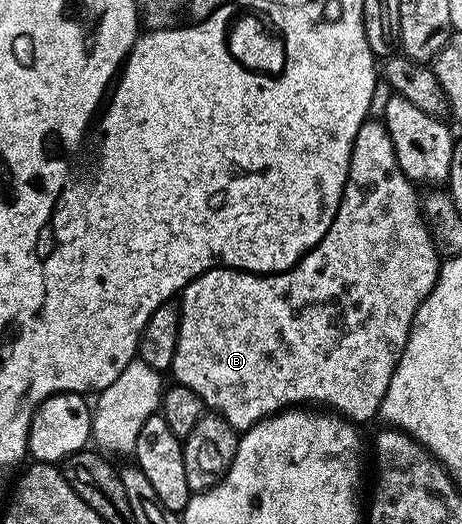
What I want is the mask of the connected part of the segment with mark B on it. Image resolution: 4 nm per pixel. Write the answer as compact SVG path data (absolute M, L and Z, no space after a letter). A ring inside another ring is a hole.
M377 119L367 121L364 127L360 127L360 135L356 135L356 147L352 151L352 167L342 206L338 212L338 221L332 223L332 231L324 235L321 243L306 254L296 268L273 275L241 273L239 269L209 269L180 294L179 341L172 368L174 381L179 386L194 391L207 410L222 417L236 431L250 429L253 425L268 420L269 417L276 417L279 413L285 413L295 407L309 406L306 405L309 401L315 401L318 404L315 406L318 407L329 407L354 423L377 418L382 412L382 404L388 395L388 387L392 383L394 372L398 370L398 364L404 355L406 344L410 342L416 315L422 304L430 298L438 282L440 258L426 226L426 219L422 215L420 193L418 197L417 192L419 193L419 190L414 182L406 178L396 159L396 147L392 147L392 135L387 131L385 124Z

